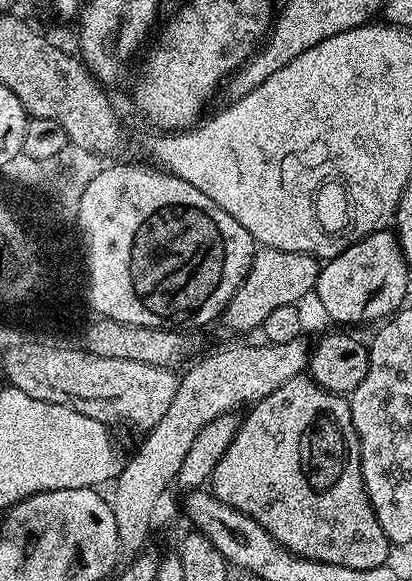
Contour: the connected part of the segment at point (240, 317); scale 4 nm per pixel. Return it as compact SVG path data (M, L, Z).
M264 246L254 251L245 275L241 277L233 296L223 309L225 324L233 332L260 329L261 322L277 306L298 303L300 296L314 291L319 264L310 253L275 250Z

